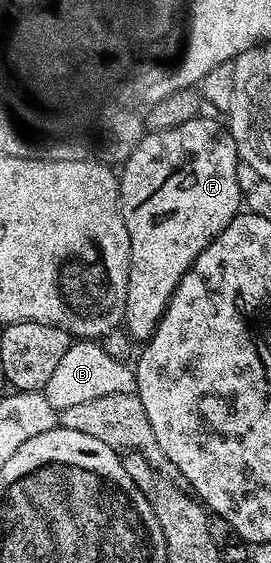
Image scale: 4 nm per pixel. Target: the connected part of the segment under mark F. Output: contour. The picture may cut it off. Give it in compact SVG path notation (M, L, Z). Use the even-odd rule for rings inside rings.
M199 115L188 119L188 123L180 123L180 127L147 132L142 142L136 147L136 151L132 151L132 155L120 167L118 203L122 207L124 227L128 227L128 239L130 240L130 270L128 271L128 295L126 296L124 329L127 329L138 340L138 343L145 343L150 340L150 336L154 334L154 328L160 323L160 319L180 283L180 279L184 279L184 275L190 270L192 263L196 263L198 256L220 236L224 231L224 227L228 227L228 223L232 223L232 219L238 216L244 205L244 192L240 189L240 184L237 183L236 179L236 167L240 160L236 143L232 139L229 128L223 122L221 125L220 122L213 121L212 118L206 116Z

